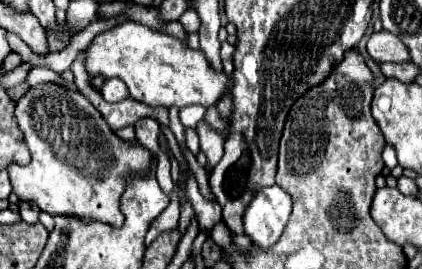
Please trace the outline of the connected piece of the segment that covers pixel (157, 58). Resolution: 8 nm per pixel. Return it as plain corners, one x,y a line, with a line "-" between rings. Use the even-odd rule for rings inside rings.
122,22
106,32
100,32
92,44
84,50
84,68
90,76
120,78
134,100
148,106
178,106
204,104
214,106
224,92
230,92
232,80
226,74
212,72
204,52
190,50
180,40
152,32
150,28
136,22

